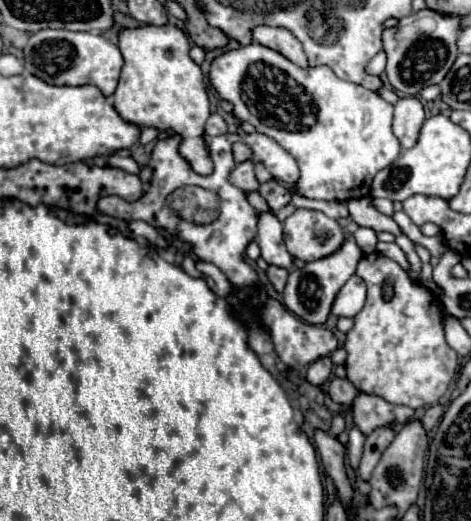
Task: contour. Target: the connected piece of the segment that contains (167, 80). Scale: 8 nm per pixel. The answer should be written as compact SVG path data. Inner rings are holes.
M144 25L120 29L118 49L124 57L118 87L112 95L114 109L140 127L174 129L182 135L180 155L200 175L212 173L212 161L204 143L204 125L210 117L210 101L200 67L190 59L190 43L184 29L176 25Z

